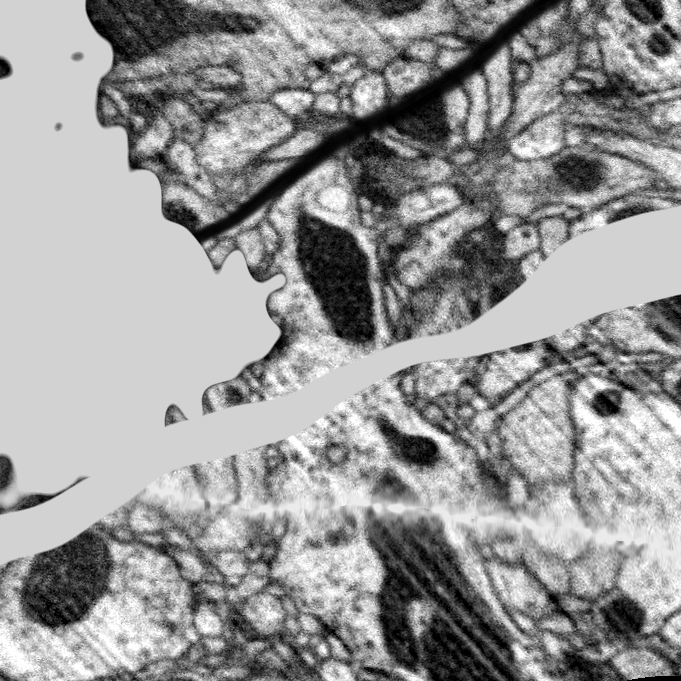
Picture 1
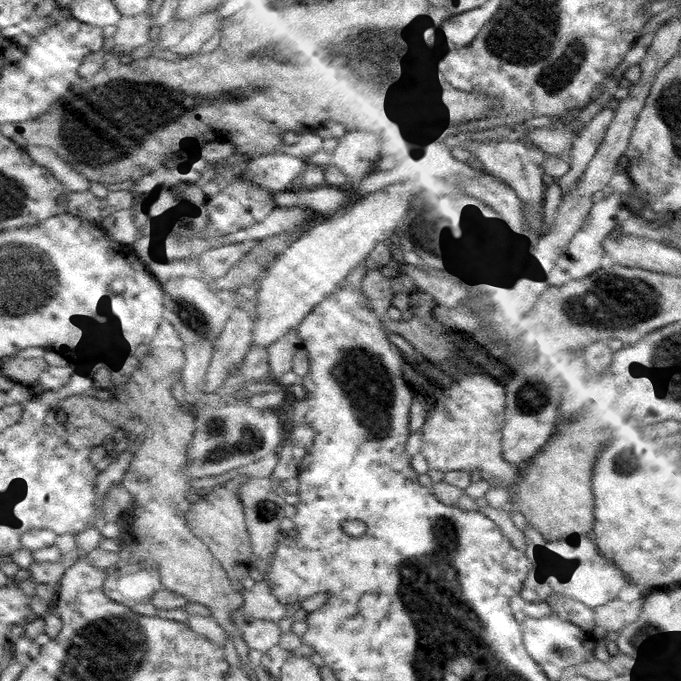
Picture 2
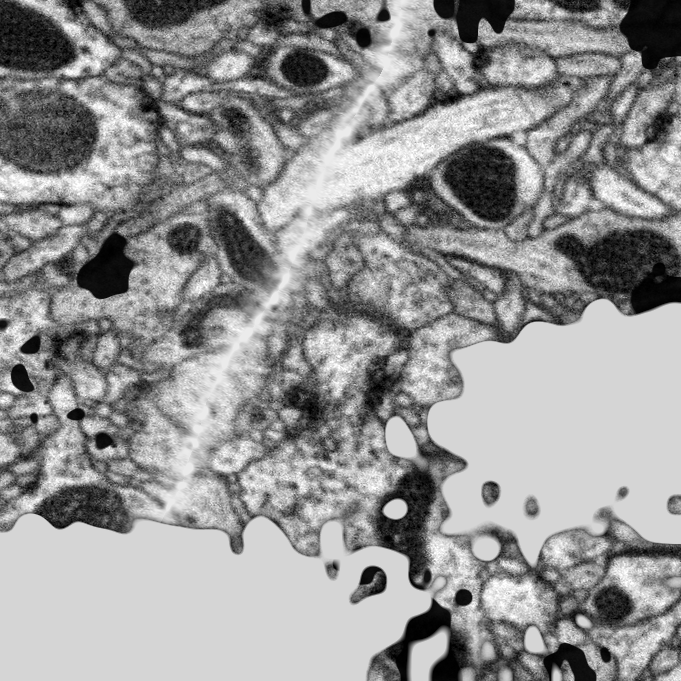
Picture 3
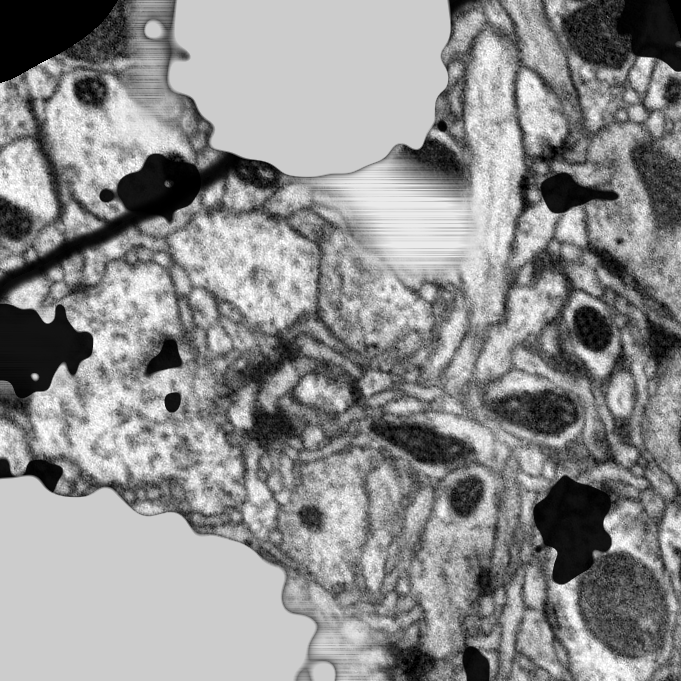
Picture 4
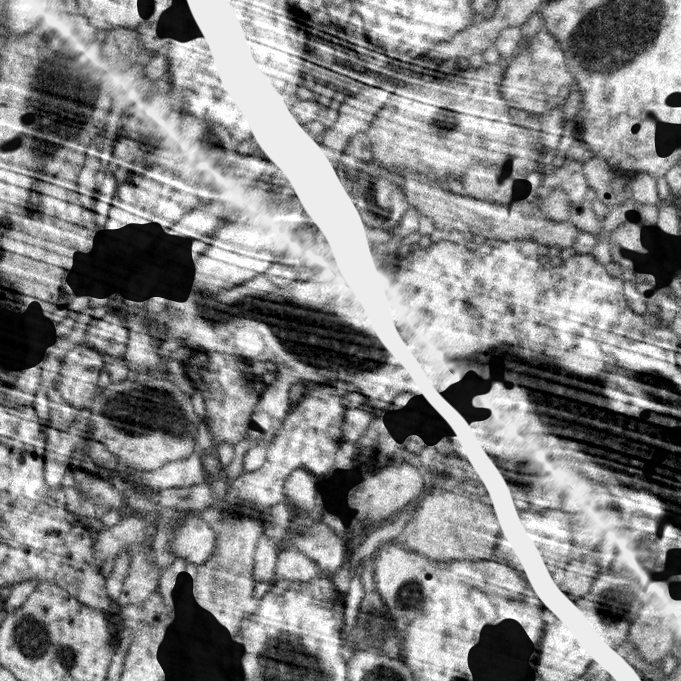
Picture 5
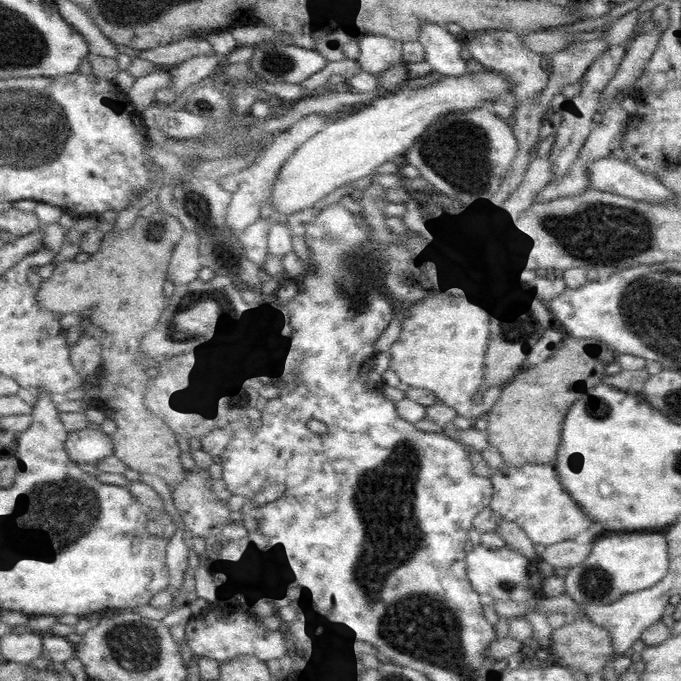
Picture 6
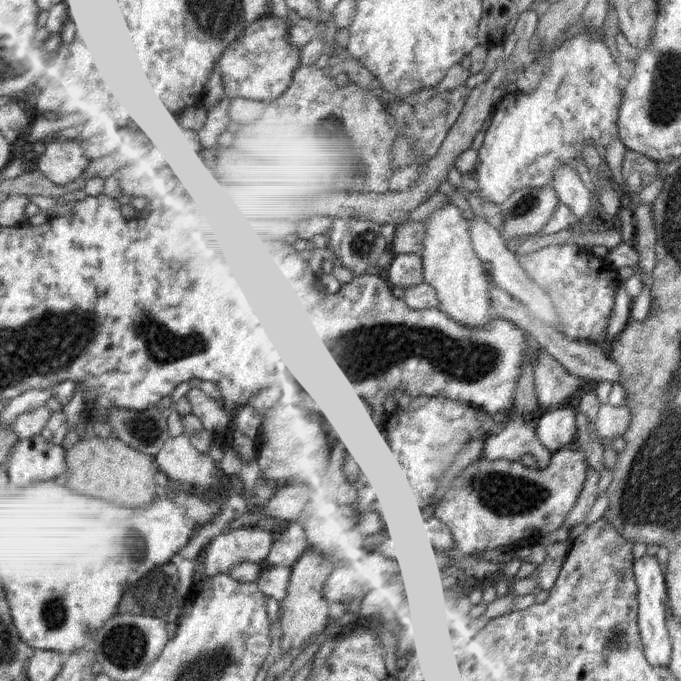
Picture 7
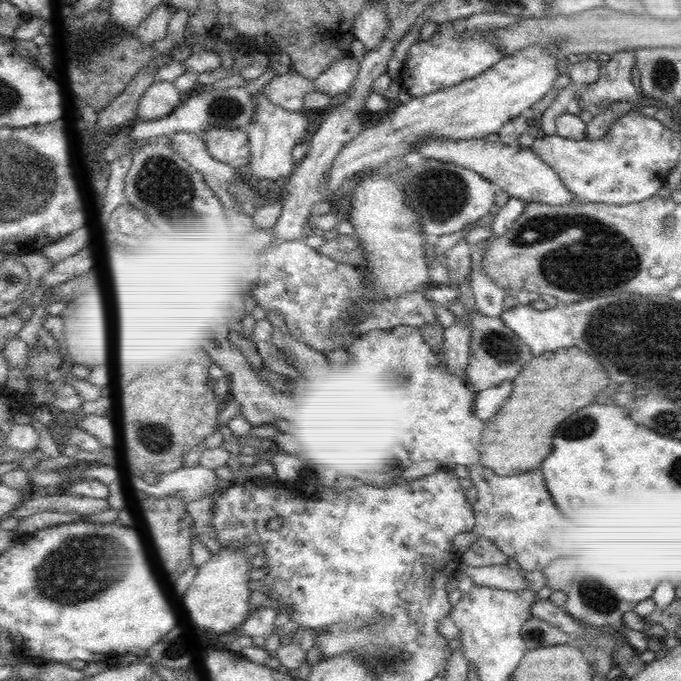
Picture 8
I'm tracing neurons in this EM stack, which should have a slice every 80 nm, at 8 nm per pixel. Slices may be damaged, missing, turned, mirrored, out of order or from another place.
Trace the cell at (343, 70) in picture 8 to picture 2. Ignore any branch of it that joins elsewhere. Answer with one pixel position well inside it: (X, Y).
(357, 156)

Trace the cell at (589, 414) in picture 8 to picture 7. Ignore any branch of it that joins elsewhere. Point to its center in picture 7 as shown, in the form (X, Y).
(60, 592)

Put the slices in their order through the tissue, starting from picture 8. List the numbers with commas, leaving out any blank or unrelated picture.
8, 4, 3, 6, 2, 1, 5, 7

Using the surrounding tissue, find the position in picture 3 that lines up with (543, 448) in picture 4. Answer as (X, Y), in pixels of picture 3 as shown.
(210, 153)

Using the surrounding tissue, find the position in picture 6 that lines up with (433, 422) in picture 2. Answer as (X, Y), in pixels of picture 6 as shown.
(413, 337)

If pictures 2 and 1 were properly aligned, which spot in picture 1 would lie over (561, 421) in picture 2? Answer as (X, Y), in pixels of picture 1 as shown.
(550, 360)

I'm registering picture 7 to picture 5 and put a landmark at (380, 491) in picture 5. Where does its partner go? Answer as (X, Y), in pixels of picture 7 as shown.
(202, 475)

